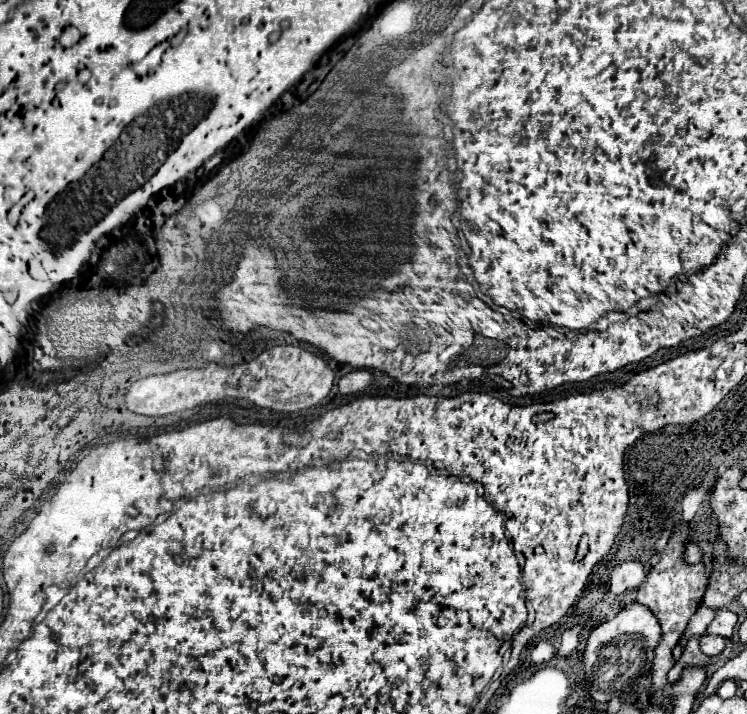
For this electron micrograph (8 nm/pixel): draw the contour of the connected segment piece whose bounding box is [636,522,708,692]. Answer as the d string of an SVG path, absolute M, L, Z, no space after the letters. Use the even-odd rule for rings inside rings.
M682 522L672 532L666 548L660 552L658 562L652 564L652 568L646 574L646 580L638 588L638 596L636 596L636 602L642 604L642 606L648 606L652 610L652 614L656 616L656 620L660 622L660 626L662 626L662 638L660 638L660 644L656 646L654 660L652 660L652 666L648 670L648 674L652 678L652 690L654 692L664 690L664 686L668 684L666 674L674 666L672 648L678 644L678 640L682 638L682 634L688 626L688 620L698 610L698 606L702 604L702 596L704 596L706 586L708 586L706 566L704 564L686 564L684 562L684 550L686 550L686 542L690 540L690 532L692 532L692 528L688 526L688 522Z

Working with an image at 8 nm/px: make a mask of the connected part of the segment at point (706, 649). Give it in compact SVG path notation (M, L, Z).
M704 634L700 638L700 650L706 656L718 656L726 646L726 640L722 636L712 636L712 634Z

